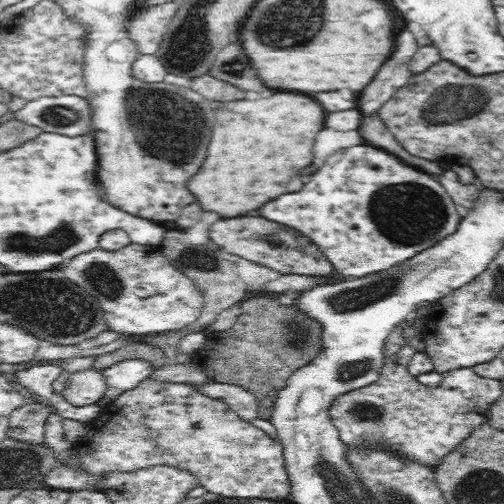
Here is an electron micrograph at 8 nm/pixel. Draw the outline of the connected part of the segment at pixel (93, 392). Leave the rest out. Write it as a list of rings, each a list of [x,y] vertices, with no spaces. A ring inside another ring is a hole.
[[[91,368],[90,370],[72,373],[66,382],[65,389],[61,391],[70,404],[76,406],[86,406],[97,404],[102,398],[104,383],[100,378],[99,371]]]

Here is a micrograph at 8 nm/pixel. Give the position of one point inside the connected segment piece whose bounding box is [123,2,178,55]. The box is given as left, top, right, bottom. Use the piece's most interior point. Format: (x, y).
(146, 30)

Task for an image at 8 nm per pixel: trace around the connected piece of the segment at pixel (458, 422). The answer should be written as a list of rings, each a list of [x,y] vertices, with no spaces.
[[[406,346],[395,355],[386,357],[381,378],[376,384],[335,396],[326,412],[344,443],[387,444],[390,449],[436,466],[438,459],[454,443],[463,439],[474,425],[486,420],[485,410],[499,396],[501,386],[498,380],[484,378],[473,367],[442,371],[438,386],[422,386],[407,371],[408,361],[414,352]]]

